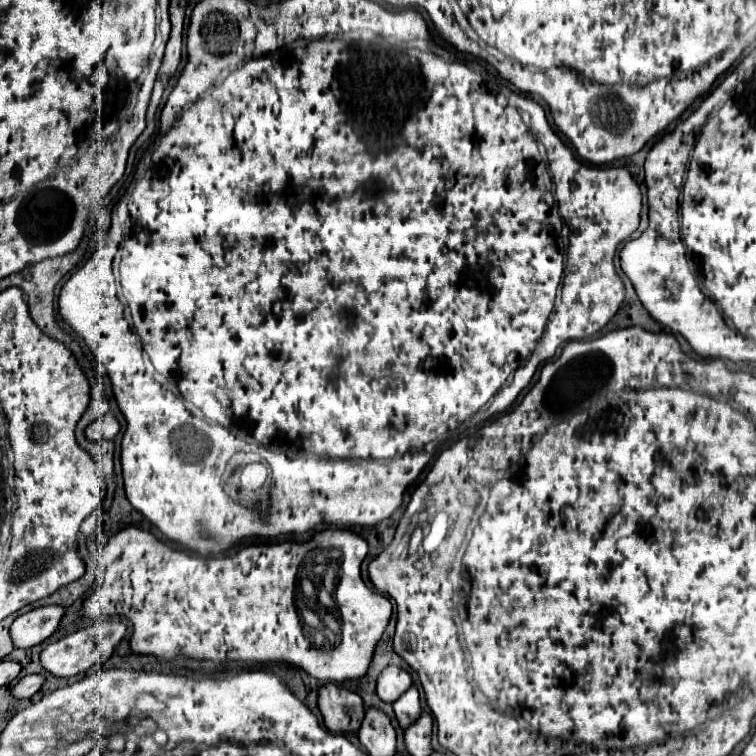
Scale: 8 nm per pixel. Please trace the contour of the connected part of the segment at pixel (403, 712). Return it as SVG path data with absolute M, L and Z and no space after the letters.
M410 687L398 701L394 701L394 713L396 713L398 725L402 729L416 723L416 717L420 717L420 713L422 713L416 687Z

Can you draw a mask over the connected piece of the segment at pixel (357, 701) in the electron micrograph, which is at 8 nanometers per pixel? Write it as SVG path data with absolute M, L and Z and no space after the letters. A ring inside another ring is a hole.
M324 685L318 695L318 709L332 733L358 733L364 719L364 703L358 693L338 685Z

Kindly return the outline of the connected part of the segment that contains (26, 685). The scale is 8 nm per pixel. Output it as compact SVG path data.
M26 675L12 687L12 697L16 697L16 699L30 699L34 693L40 691L42 683L44 683L42 675Z

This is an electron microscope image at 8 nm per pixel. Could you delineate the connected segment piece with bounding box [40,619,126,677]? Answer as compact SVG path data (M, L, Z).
M108 619L96 621L94 625L80 629L72 635L66 635L64 639L44 647L44 651L40 653L40 665L54 677L72 677L78 673L86 673L96 663L106 661L114 653L116 645L124 635L126 635L126 625L122 621L108 621Z

